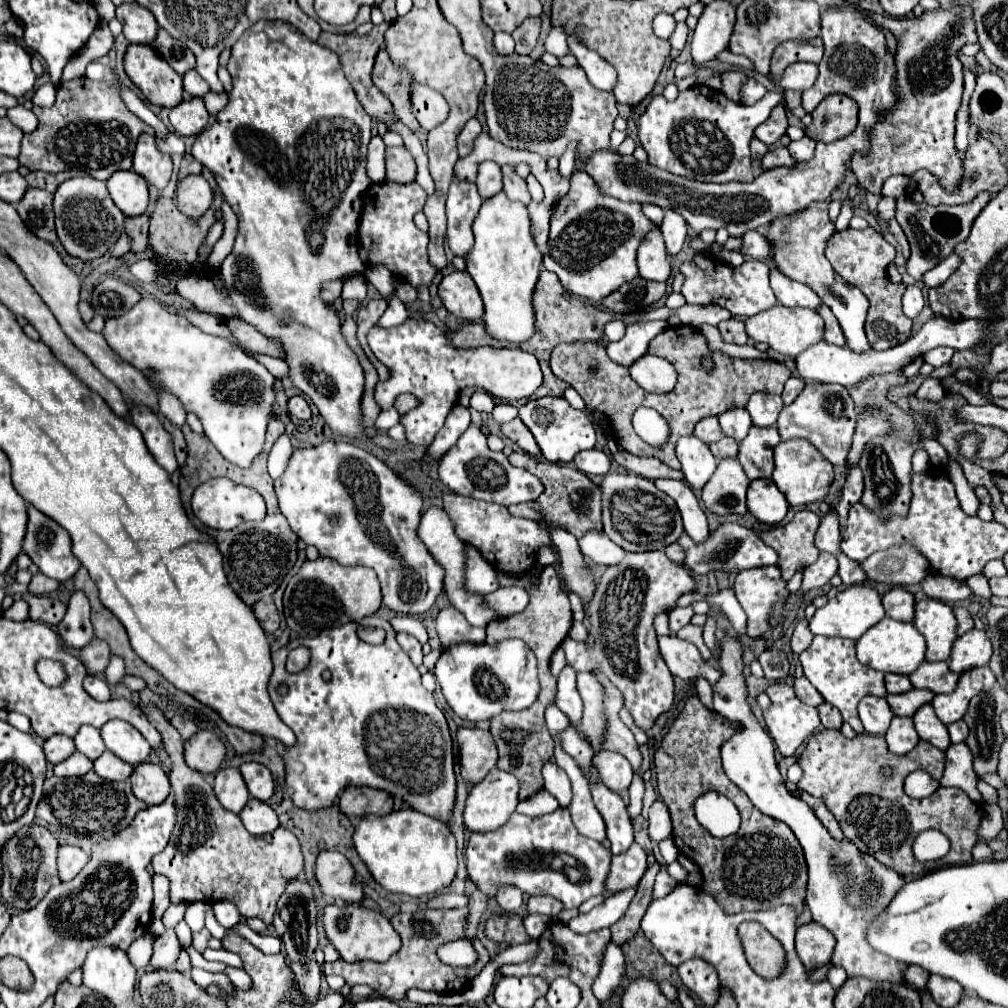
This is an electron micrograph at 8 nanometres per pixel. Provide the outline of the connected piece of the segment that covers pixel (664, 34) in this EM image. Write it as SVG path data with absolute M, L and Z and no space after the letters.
M659 14L659 16L655 18L655 22L653 22L655 34L657 34L659 38L669 38L669 36L673 34L675 26L676 21L673 20L673 16L669 16L669 14Z

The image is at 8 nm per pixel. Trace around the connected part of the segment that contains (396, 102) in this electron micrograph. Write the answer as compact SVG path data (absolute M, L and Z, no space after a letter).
M379 50L375 68L373 68L373 84L391 100L395 114L399 120L409 128L417 130L419 122L411 112L411 86L413 86L413 76L407 72L403 66L395 66L391 62L387 50Z

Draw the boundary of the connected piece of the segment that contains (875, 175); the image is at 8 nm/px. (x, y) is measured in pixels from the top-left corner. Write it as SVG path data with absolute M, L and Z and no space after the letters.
M949 6L937 8L935 12L923 12L919 18L891 18L881 14L871 14L871 18L889 28L897 38L897 106L881 116L881 122L875 124L871 132L871 152L867 156L857 154L851 162L855 176L867 192L879 194L883 182L895 174L913 174L921 168L935 174L947 190L957 190L957 184L963 174L963 160L955 152L955 114L961 106L963 96L963 64L959 60L959 50L967 42L977 42L975 24L971 18L969 6Z

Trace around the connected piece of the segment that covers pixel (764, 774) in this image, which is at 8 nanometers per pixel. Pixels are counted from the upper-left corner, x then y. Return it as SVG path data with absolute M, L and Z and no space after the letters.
M723 638L721 642L721 680L713 688L715 694L715 712L723 714L729 720L735 720L743 726L735 738L727 740L721 748L723 758L723 770L729 776L731 782L735 782L755 806L781 822L785 822L797 836L803 852L805 862L809 870L809 882L807 882L807 906L813 914L813 920L821 926L825 926L837 940L835 952L831 962L835 966L841 966L847 970L849 976L863 976L877 982L891 982L891 984L903 984L903 972L907 968L905 962L893 960L877 950L873 950L867 942L867 930L871 922L883 914L883 908L889 906L891 898L899 892L899 888L905 884L905 878L901 874L895 874L893 870L887 870L881 862L875 862L869 854L863 854L853 842L849 840L833 840L827 828L815 818L813 810L801 800L789 794L785 780L781 778L775 762L775 748L771 736L759 726L755 720L749 700L747 700L747 688L743 678L743 660L741 660L741 644L735 638Z

